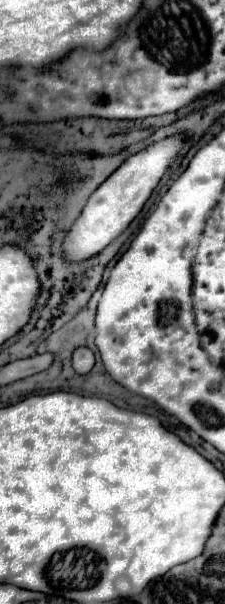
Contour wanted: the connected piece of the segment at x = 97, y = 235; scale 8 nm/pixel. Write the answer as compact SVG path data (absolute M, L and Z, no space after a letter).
M171 136L165 138L149 148L145 148L143 152L127 158L87 200L81 216L73 222L73 226L69 228L69 232L63 238L63 256L67 262L71 264L79 264L85 262L93 256L97 256L105 246L109 246L119 234L123 234L127 230L127 226L133 222L133 218L141 212L143 204L147 202L147 198L151 196L153 188L157 186L157 182L161 180L161 176L165 174L169 160L173 160L179 150L181 144L187 136Z

